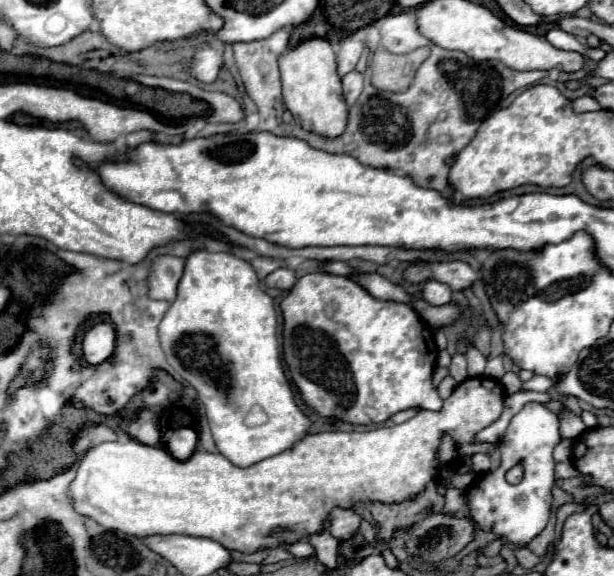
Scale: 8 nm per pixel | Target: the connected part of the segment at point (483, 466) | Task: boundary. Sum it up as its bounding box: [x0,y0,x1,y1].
[471,453,491,474]

